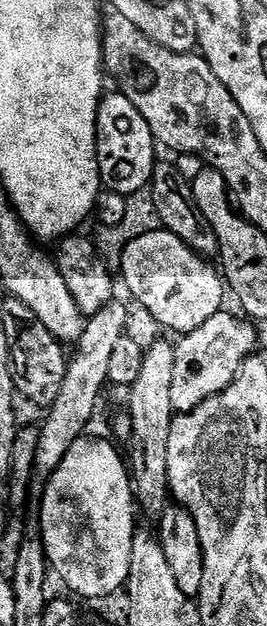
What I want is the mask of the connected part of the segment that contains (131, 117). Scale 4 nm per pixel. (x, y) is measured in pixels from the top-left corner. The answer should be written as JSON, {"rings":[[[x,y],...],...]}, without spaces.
{"rings":[[[119,91],[109,92],[100,98],[96,116],[96,158],[100,168],[100,184],[112,193],[129,195],[147,190],[152,180],[152,171],[158,164],[158,142],[152,136],[146,119]]]}

